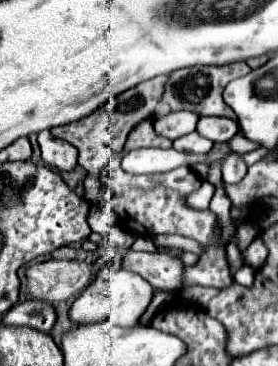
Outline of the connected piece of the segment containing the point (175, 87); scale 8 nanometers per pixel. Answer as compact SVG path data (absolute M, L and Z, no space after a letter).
M245 62L227 64L227 66L193 66L193 68L175 70L175 72L171 72L167 76L165 92L161 96L161 102L165 102L171 110L189 110L189 112L195 112L199 116L227 116L227 118L237 122L237 116L223 102L221 94L223 94L225 86L231 80L241 78L241 76L245 76L249 72L251 72L251 68Z

